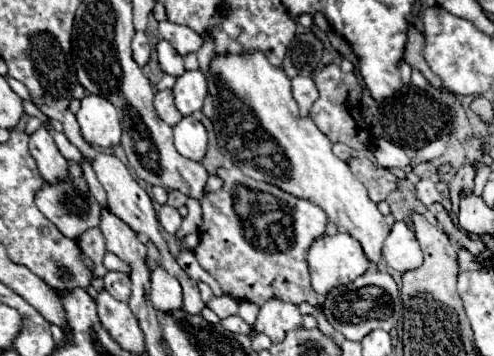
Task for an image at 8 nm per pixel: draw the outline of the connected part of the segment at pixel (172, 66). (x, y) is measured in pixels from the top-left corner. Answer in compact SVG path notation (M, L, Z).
M161 40L157 44L157 56L159 56L159 64L161 64L163 72L173 74L173 76L181 76L185 72L183 56L175 54L175 50L171 50L171 44L167 40Z

